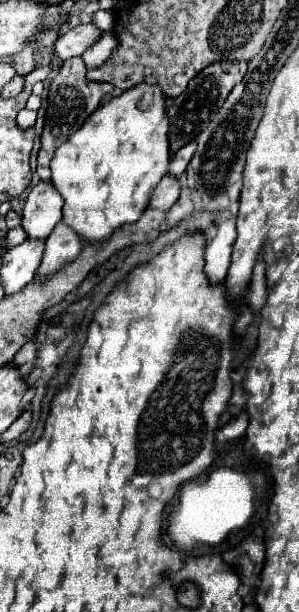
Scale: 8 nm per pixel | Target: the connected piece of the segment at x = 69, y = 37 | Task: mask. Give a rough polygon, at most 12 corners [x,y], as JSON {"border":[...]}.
{"border":[[94,24],[76,26],[58,36],[54,52],[68,60],[102,34]]}

